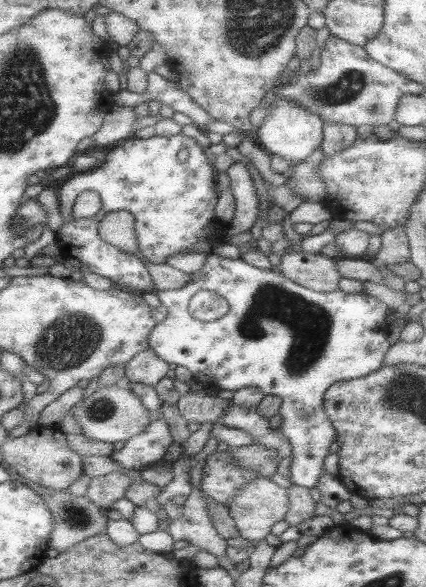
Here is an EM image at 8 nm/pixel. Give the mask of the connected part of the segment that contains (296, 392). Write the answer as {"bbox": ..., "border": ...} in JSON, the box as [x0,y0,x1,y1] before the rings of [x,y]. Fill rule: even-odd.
{"bbox":[148,253,390,489],"border":[[[206,253],[206,261],[200,269],[190,273],[189,281],[176,290],[154,290],[155,294],[160,302],[160,305],[166,307],[166,315],[162,322],[156,323],[152,328],[152,331],[148,334],[148,347],[150,351],[158,357],[159,360],[166,362],[168,365],[182,366],[190,372],[192,379],[196,383],[200,383],[204,388],[215,388],[216,390],[238,390],[238,389],[258,389],[262,394],[271,394],[272,396],[278,396],[281,403],[279,404],[279,411],[277,414],[282,416],[282,424],[278,427],[278,432],[282,434],[282,438],[286,438],[288,444],[290,444],[291,462],[288,466],[290,472],[290,478],[292,485],[301,486],[302,488],[311,489],[315,486],[316,481],[323,475],[324,467],[322,467],[322,460],[324,456],[328,456],[328,448],[330,444],[336,439],[336,431],[328,420],[328,417],[324,414],[322,406],[324,391],[339,381],[348,381],[356,378],[362,378],[366,374],[370,375],[381,367],[382,360],[384,360],[384,353],[390,347],[388,344],[388,325],[385,322],[385,315],[387,313],[387,306],[370,296],[366,296],[364,293],[357,294],[345,294],[340,289],[336,288],[332,292],[328,291],[313,291],[303,286],[284,278],[282,274],[275,273],[270,270],[263,270],[250,266],[242,260],[232,260],[229,258],[220,257],[214,253]],[[198,290],[210,290],[214,294],[221,296],[228,303],[228,312],[218,317],[218,320],[213,322],[199,322],[192,320],[187,312],[187,305],[189,299],[198,292]],[[308,414],[306,419],[302,419],[302,415]]]}

